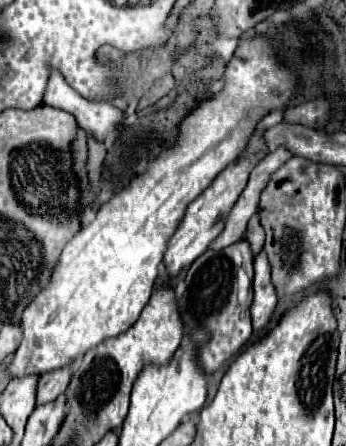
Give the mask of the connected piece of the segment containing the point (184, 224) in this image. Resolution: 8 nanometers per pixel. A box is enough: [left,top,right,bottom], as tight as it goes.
[163,153,265,279]

